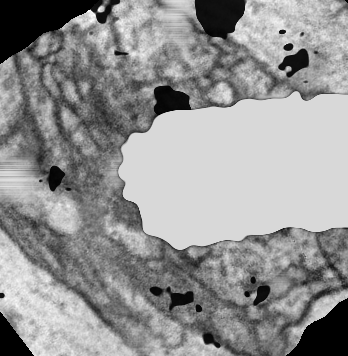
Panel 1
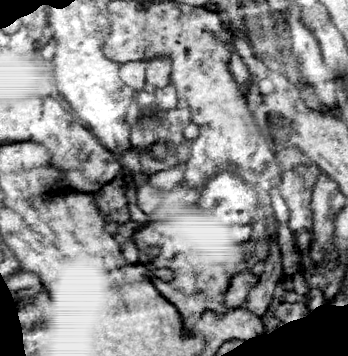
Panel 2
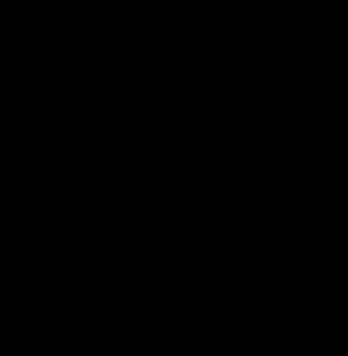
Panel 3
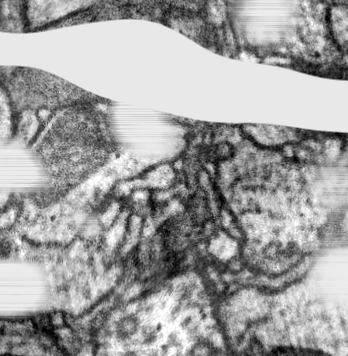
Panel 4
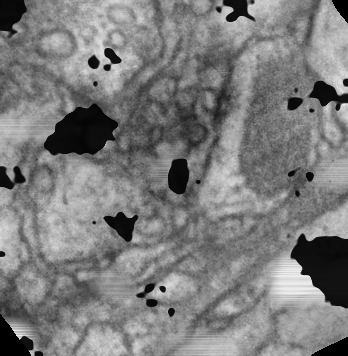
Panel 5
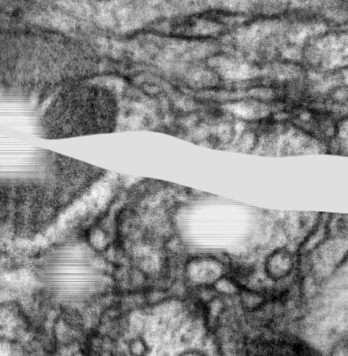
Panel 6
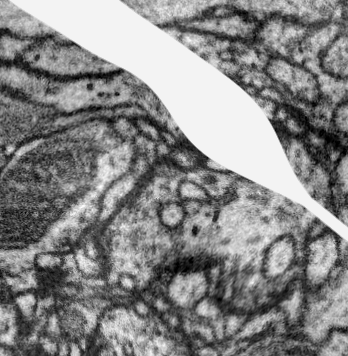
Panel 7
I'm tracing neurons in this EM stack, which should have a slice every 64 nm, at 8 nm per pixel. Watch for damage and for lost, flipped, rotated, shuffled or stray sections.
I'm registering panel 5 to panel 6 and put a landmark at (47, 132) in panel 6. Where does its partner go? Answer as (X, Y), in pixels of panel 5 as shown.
(299, 141)

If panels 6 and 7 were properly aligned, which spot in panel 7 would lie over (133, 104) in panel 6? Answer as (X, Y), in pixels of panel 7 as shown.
(118, 148)

